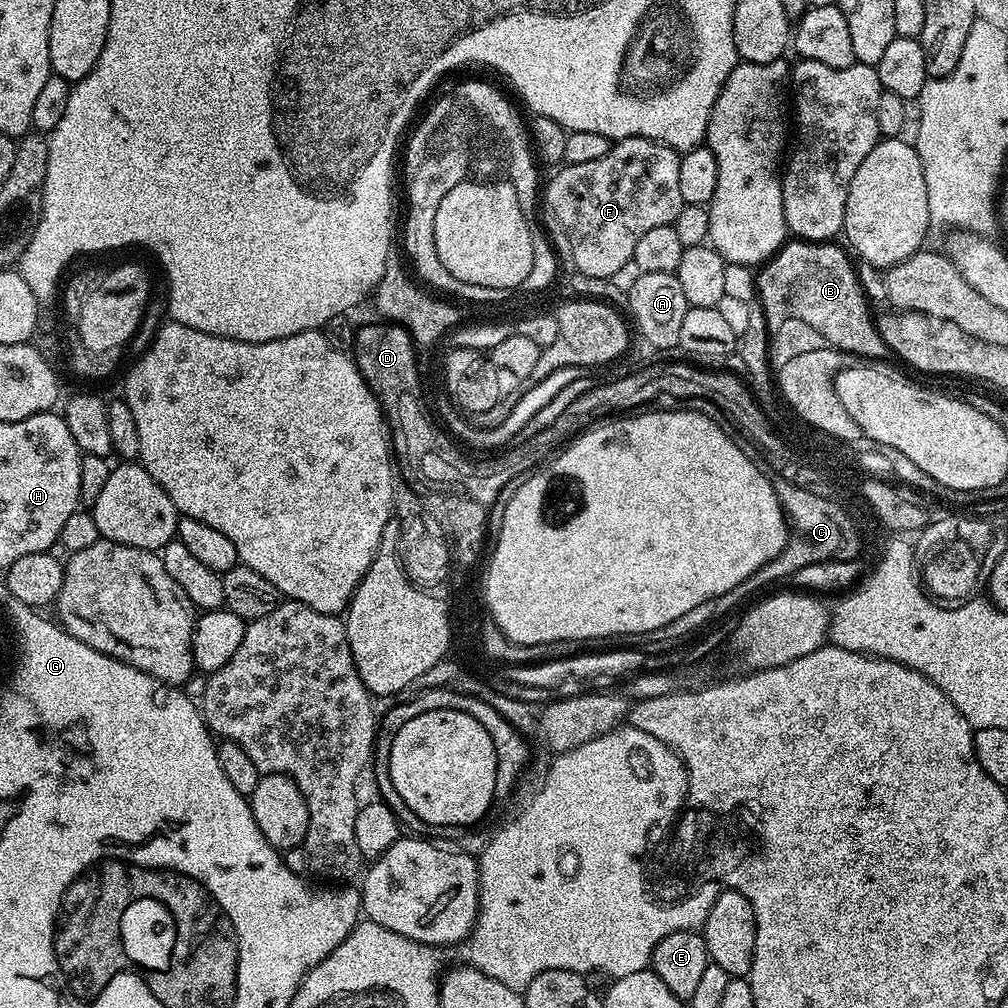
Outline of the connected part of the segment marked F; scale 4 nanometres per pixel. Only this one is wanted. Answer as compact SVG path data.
M626 136L615 141L607 154L602 158L598 158L595 162L578 162L577 164L564 164L557 167L556 172L552 176L552 181L548 184L548 201L546 207L554 210L554 215L558 218L558 222L565 227L566 235L570 238L571 252L574 254L575 265L578 273L589 275L590 278L600 278L611 280L614 274L618 274L618 269L626 266L626 262L632 260L634 254L634 246L638 246L638 238L642 234L647 234L650 230L654 230L654 226L673 225L678 218L678 214L684 208L682 202L682 193L678 187L678 166L680 165L681 153L672 149L669 144L659 144L658 141L651 138L642 138L641 136Z

